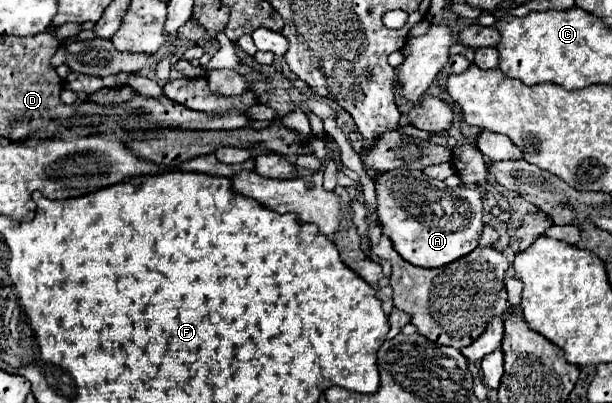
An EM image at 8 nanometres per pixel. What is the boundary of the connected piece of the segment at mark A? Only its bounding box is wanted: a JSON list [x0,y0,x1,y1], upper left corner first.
[376,170,482,268]

